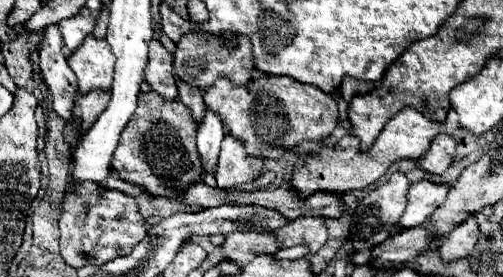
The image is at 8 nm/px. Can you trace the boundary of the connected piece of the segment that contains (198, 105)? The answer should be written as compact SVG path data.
M178 82L178 90L180 90L180 100L184 106L188 106L192 110L192 118L196 124L202 122L202 116L206 114L206 106L204 106L204 100L202 100L202 92L196 88L196 86L190 86L190 84L184 84L184 82Z

